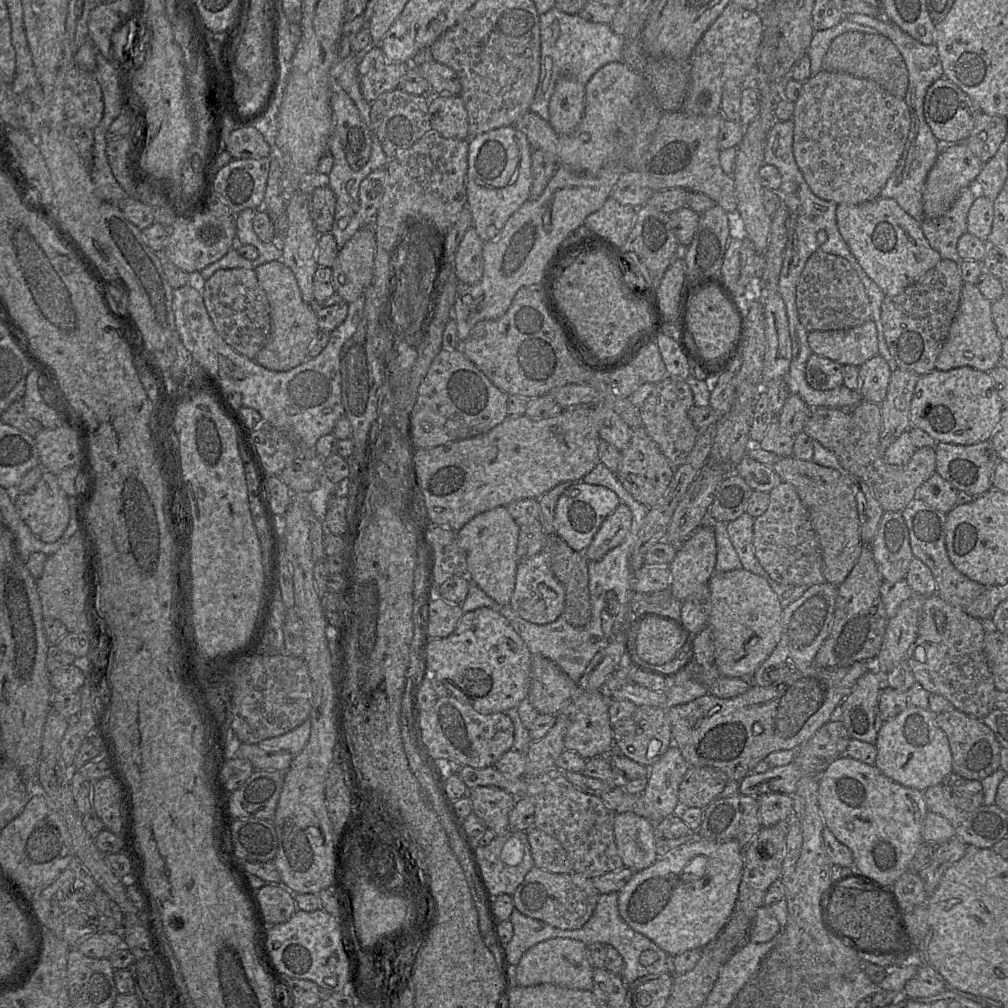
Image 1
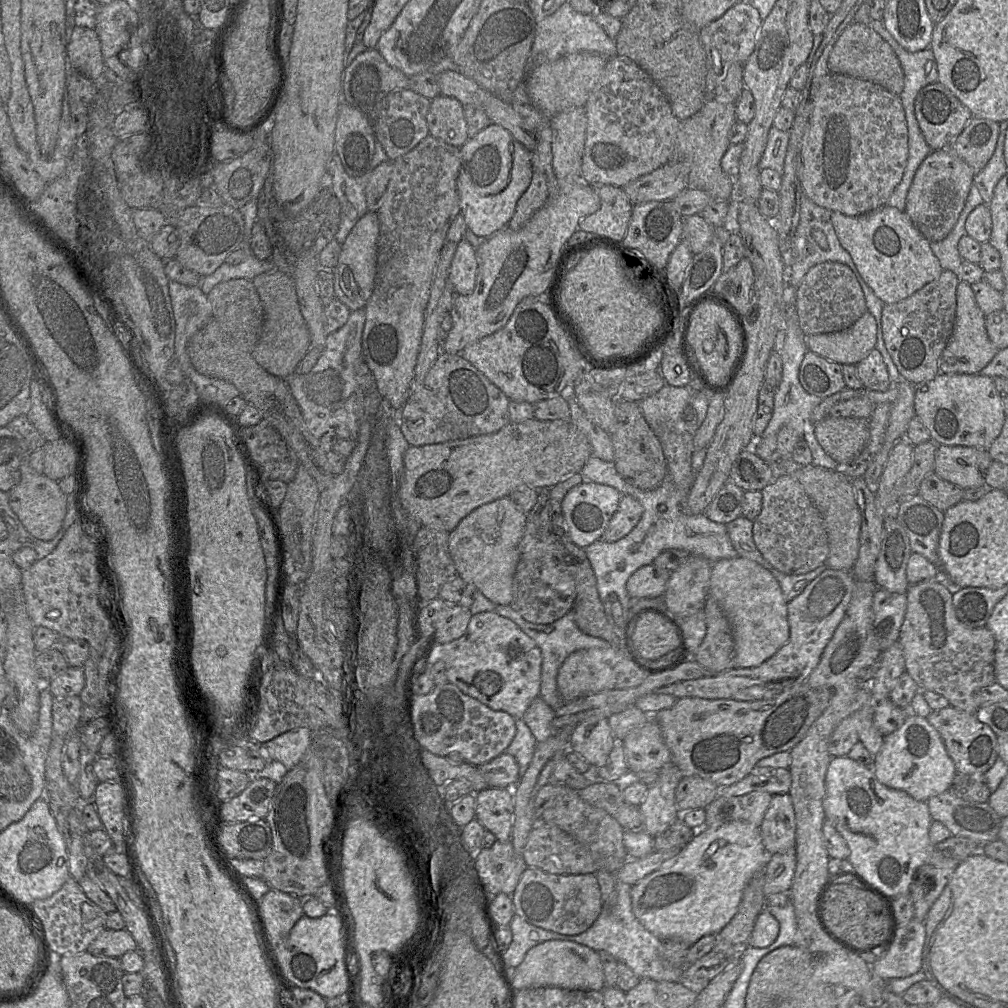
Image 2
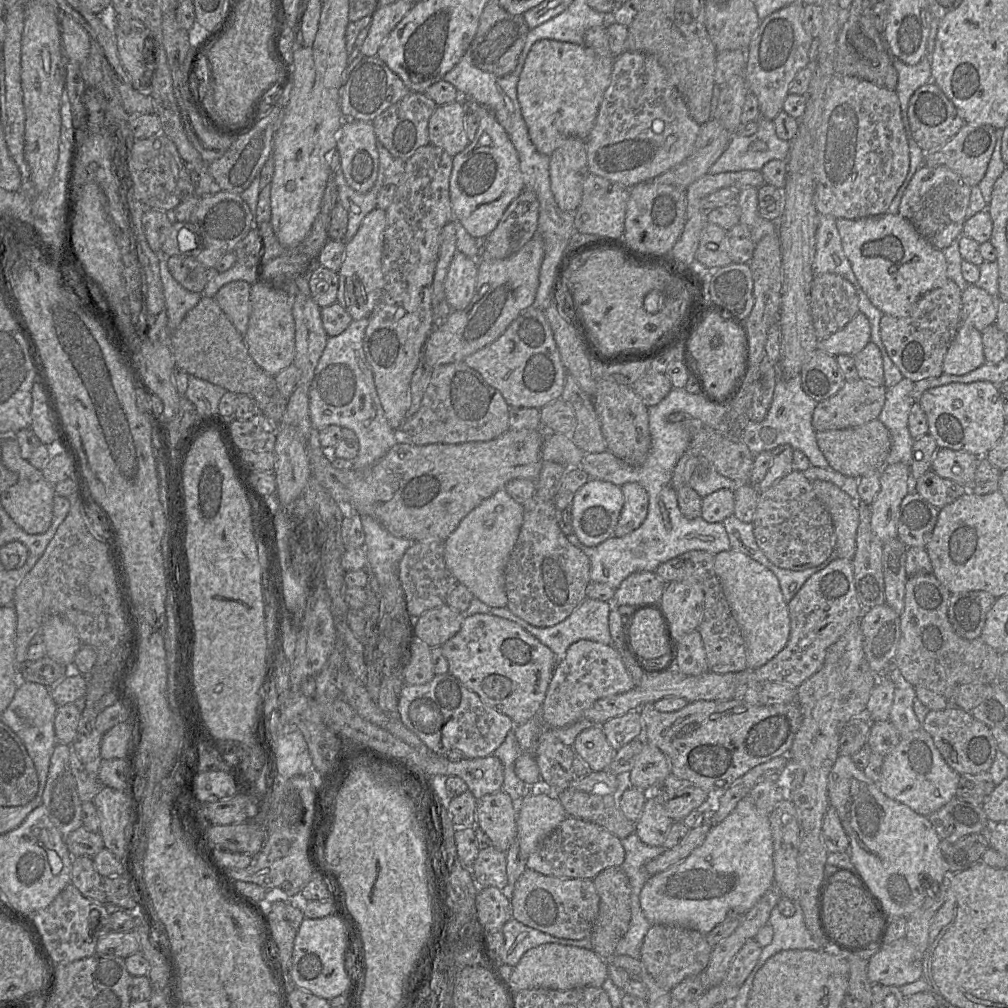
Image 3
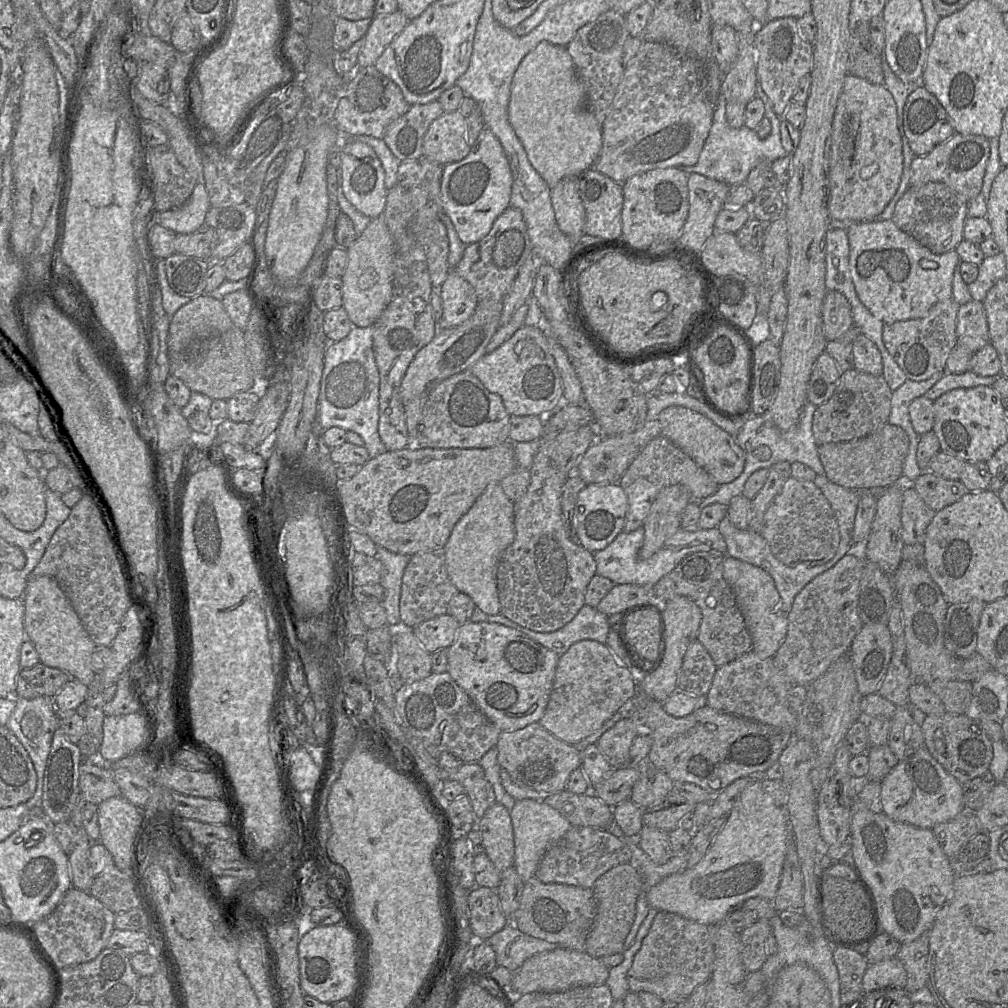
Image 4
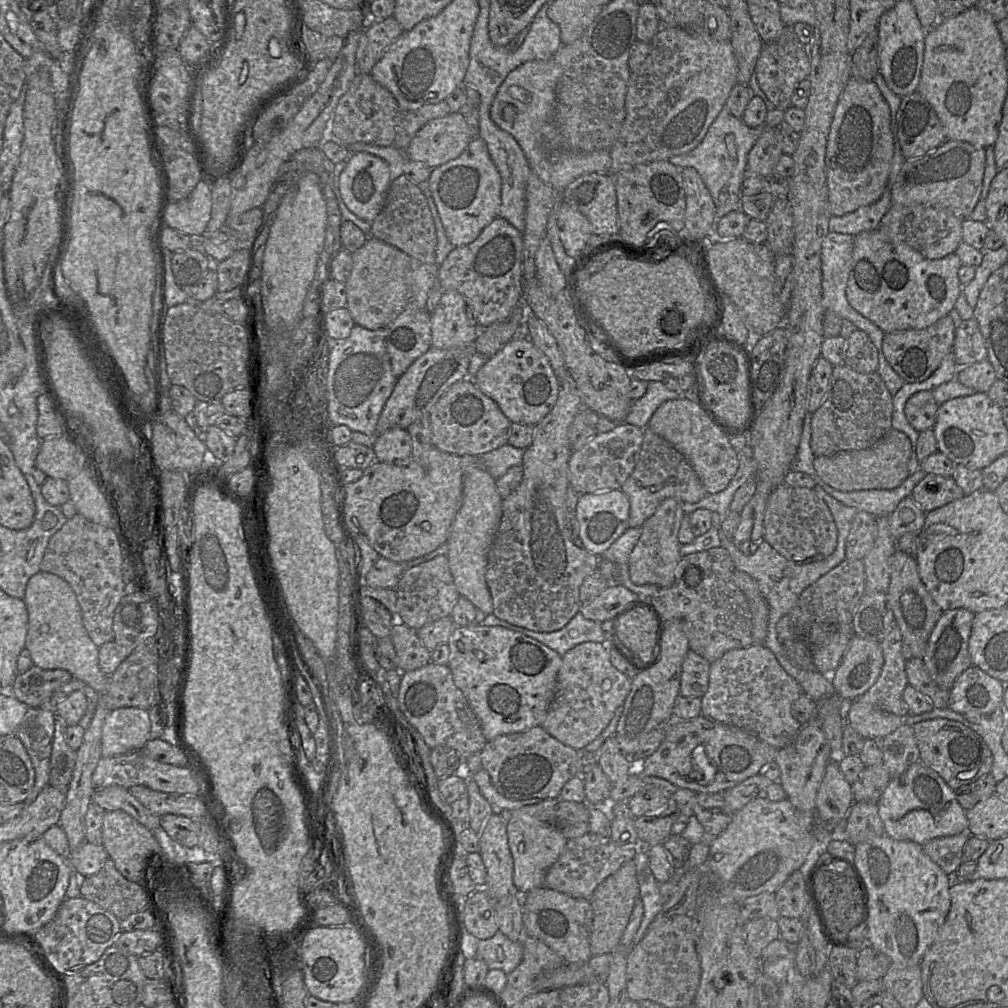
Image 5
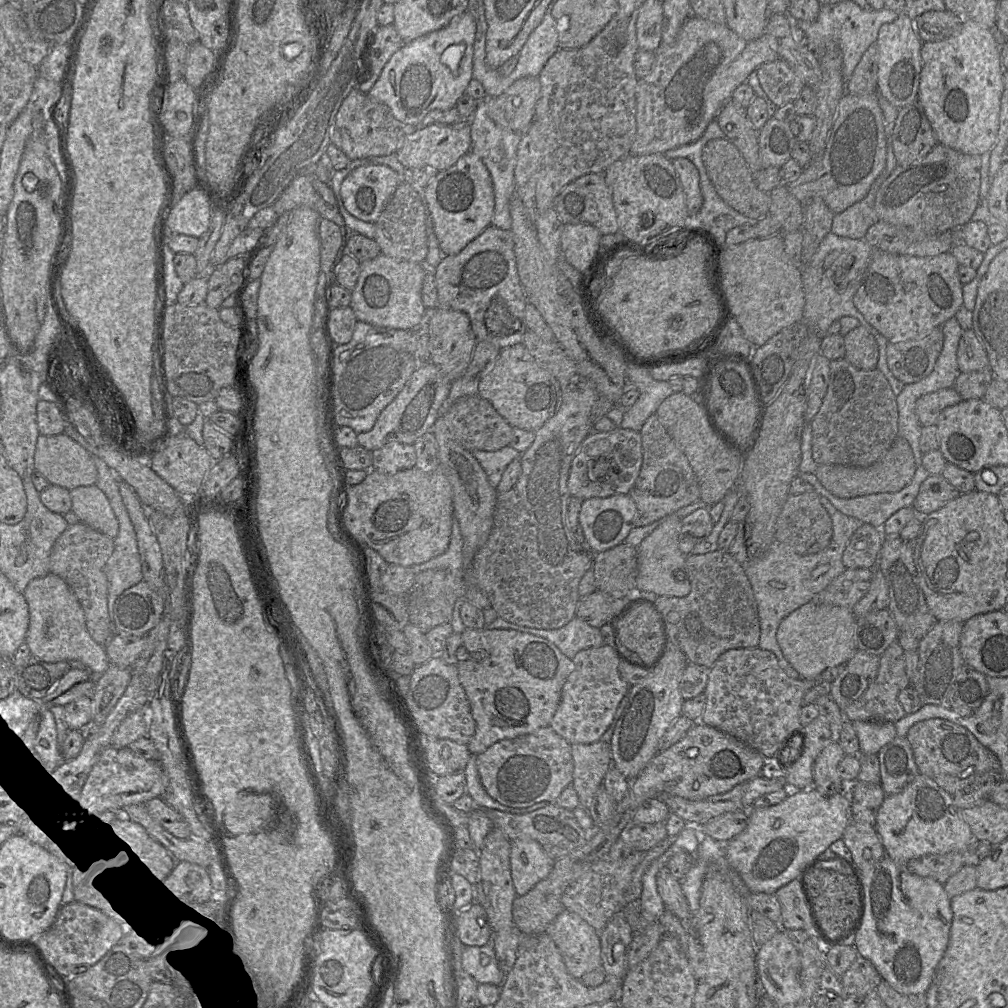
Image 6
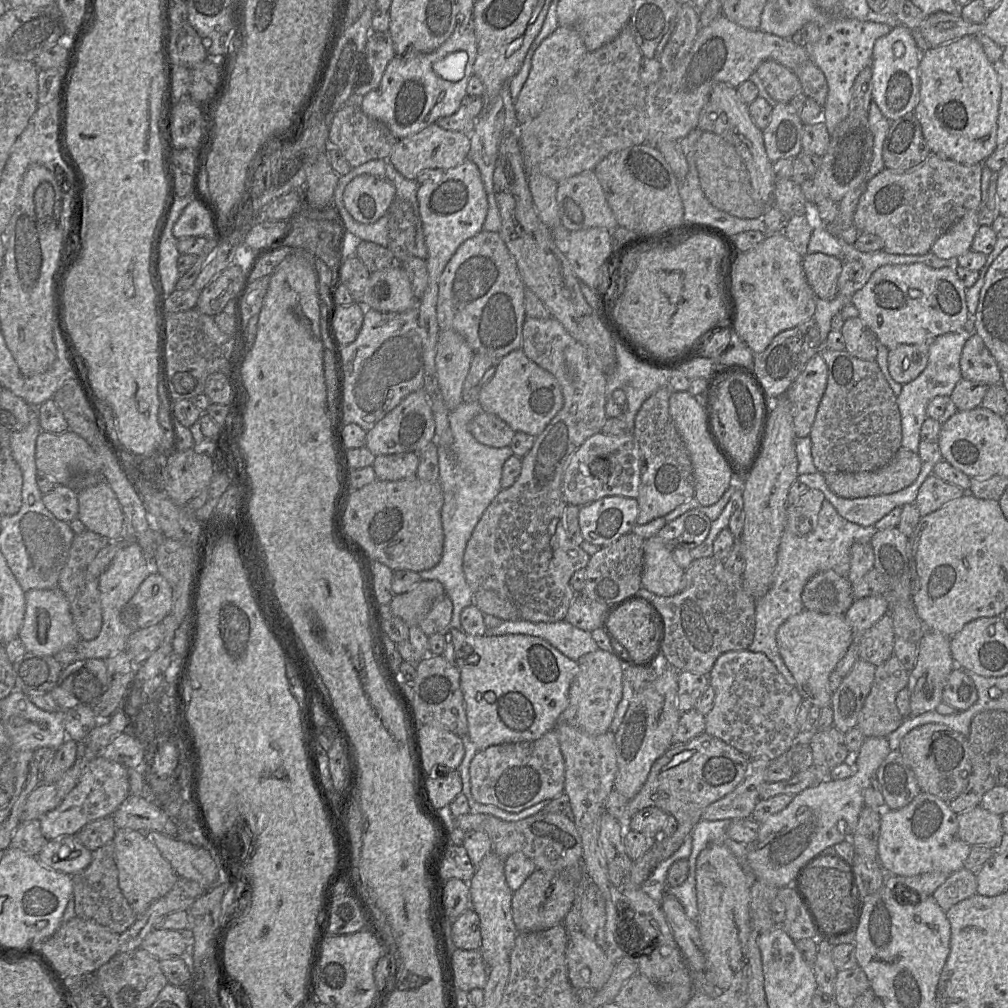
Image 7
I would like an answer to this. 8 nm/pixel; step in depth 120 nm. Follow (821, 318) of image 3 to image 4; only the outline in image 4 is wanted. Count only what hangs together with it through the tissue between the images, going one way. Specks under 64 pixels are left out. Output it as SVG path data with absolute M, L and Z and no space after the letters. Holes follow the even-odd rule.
M826 290L822 302L822 321L827 341L839 339L854 325L851 306L842 293Z

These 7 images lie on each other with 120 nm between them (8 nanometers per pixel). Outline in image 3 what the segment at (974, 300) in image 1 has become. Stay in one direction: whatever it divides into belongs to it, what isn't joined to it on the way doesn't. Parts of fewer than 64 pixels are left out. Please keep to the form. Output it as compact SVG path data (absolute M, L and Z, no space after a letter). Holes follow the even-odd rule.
M960 323L943 361L943 372L964 375L985 363L982 332L969 323Z

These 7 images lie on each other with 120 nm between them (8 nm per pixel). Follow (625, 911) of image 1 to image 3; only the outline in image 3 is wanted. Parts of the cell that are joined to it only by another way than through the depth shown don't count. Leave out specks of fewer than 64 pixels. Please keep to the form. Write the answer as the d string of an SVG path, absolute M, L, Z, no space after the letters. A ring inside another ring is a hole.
M748 794L685 860L647 880L639 897L644 915L651 924L677 925L706 935L729 915L744 915L774 883L773 852L769 816L758 812Z

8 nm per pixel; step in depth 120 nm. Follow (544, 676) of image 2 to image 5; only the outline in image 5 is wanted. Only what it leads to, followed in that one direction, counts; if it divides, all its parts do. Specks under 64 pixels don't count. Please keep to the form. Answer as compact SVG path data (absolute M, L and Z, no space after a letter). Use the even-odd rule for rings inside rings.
M577 613L565 626L554 632L529 630L508 622L496 614L486 616L485 625L504 627L522 633L546 644L561 656L582 643L605 642L600 623L587 619L581 613Z

